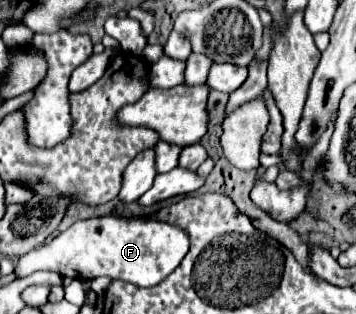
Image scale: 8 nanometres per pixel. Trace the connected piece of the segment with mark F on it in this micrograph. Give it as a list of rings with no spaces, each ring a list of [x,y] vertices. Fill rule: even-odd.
[[[98,216],[98,218],[88,218],[72,224],[66,232],[58,234],[56,238],[48,240],[44,246],[24,254],[18,264],[16,264],[16,274],[18,276],[28,276],[36,270],[52,270],[58,272],[60,276],[66,278],[76,278],[76,280],[94,280],[98,276],[110,276],[116,280],[126,280],[136,286],[154,286],[160,284],[188,254],[190,250],[190,236],[182,232],[182,228],[176,228],[168,222],[158,222],[158,220],[146,220],[142,216]]]

